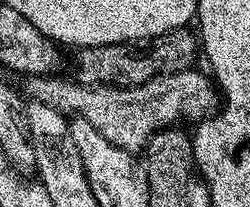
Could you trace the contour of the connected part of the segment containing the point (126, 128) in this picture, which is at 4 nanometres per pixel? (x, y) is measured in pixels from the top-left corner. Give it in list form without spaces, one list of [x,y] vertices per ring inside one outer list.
[[[197,68],[177,70],[173,74],[156,75],[139,86],[82,86],[76,80],[57,78],[61,76],[33,76],[28,79],[28,97],[51,104],[63,115],[85,118],[111,144],[137,152],[149,143],[152,134],[176,127],[181,117],[204,120],[218,109],[219,94],[214,79],[205,74],[200,74]]]

